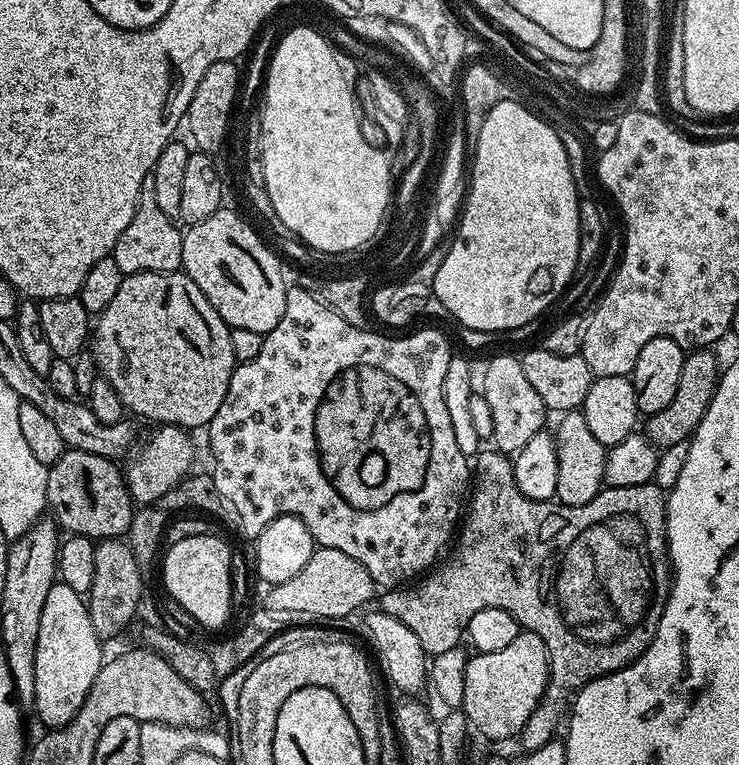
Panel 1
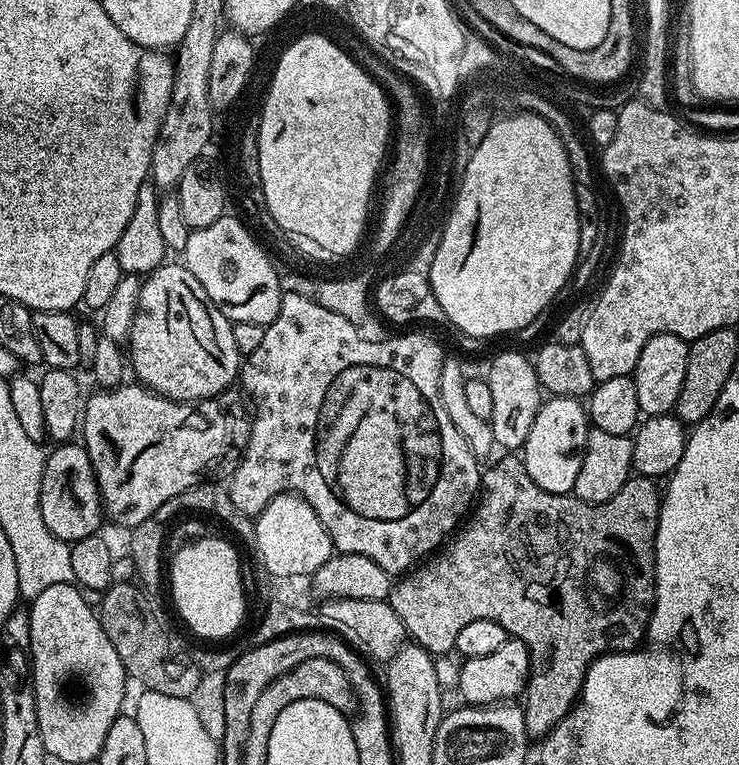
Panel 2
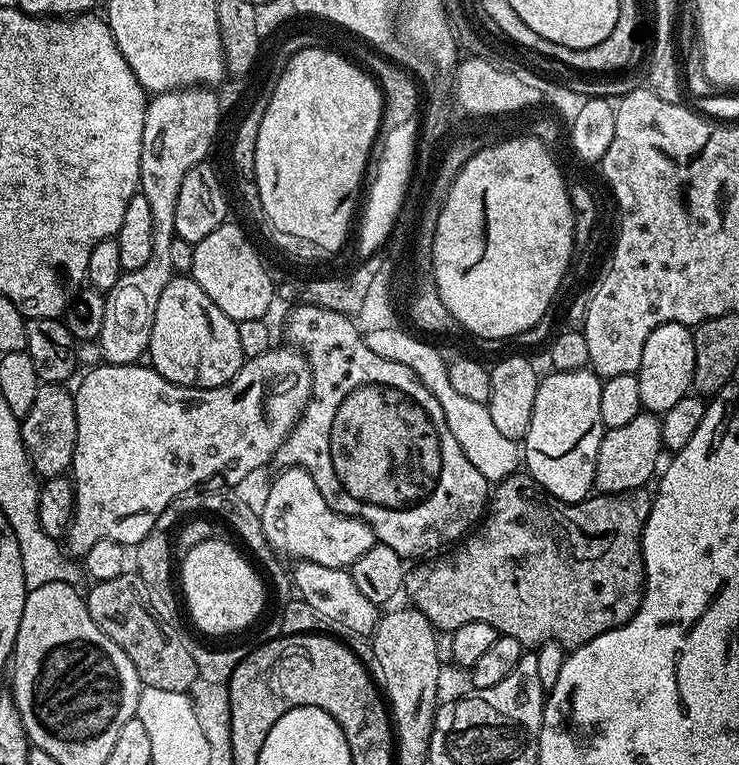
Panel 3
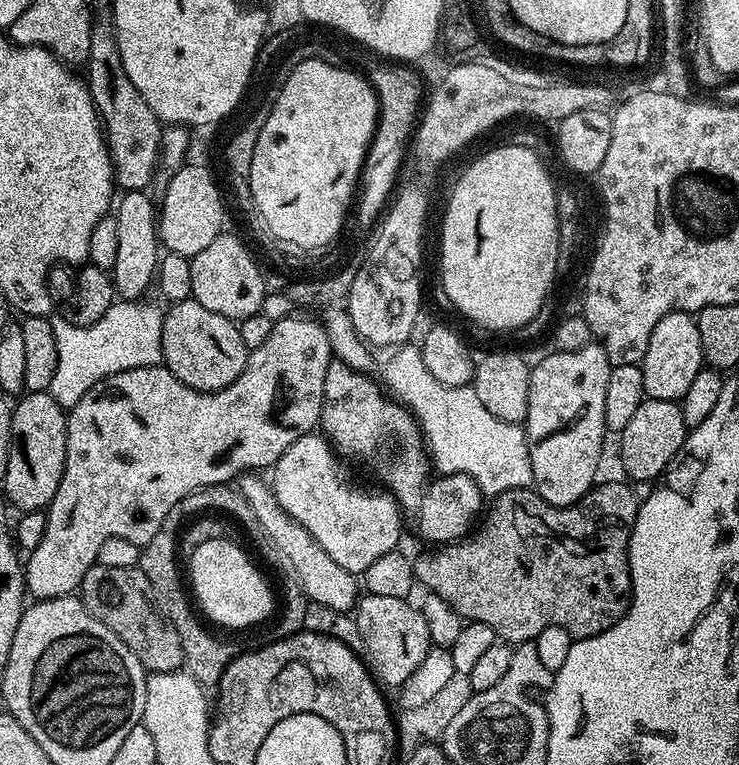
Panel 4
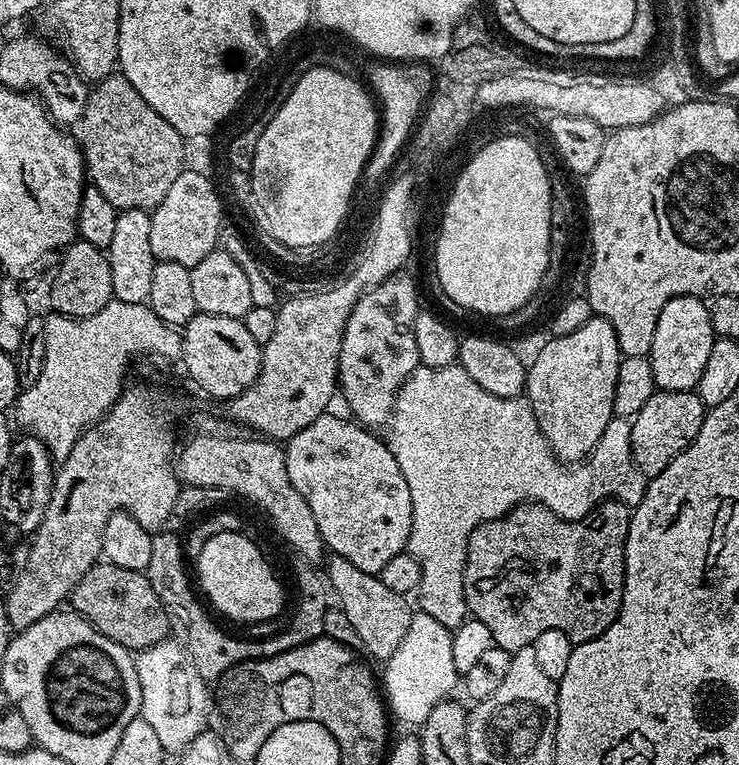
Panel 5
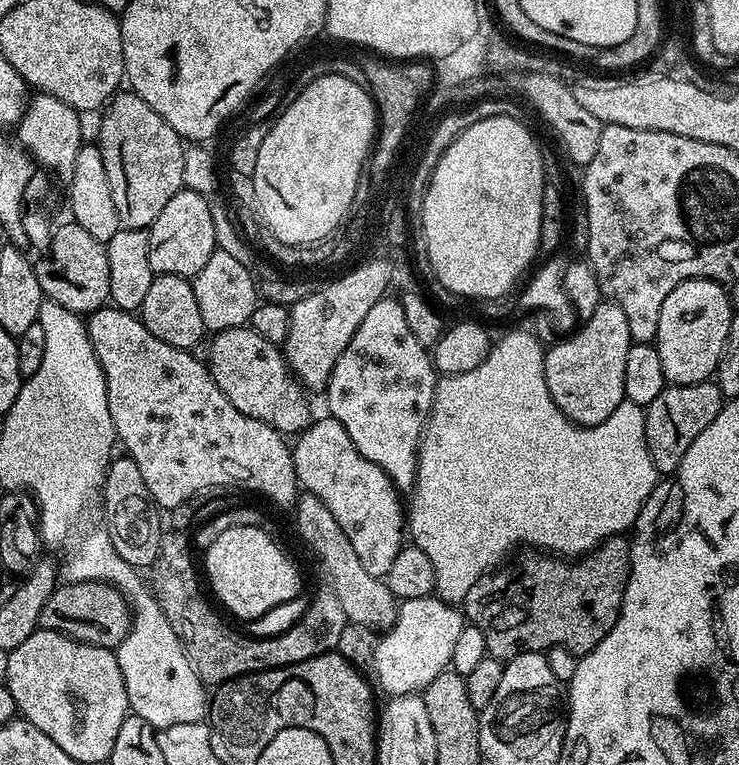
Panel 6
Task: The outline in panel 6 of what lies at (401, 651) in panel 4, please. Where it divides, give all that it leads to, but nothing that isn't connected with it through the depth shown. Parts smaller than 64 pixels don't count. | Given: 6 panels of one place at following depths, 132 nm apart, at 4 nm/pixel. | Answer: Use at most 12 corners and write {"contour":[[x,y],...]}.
{"contour":[[296,497],[296,532],[348,621],[389,629],[397,598],[362,566],[326,502]]}

